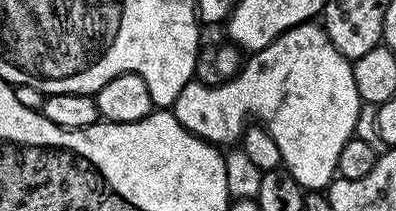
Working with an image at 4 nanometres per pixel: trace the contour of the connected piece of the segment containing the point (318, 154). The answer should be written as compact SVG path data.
M309 21L284 31L270 45L266 45L266 49L249 54L239 72L225 83L188 83L186 89L178 93L174 114L187 131L213 145L235 144L246 130L248 111L257 115L260 118L257 120L268 128L270 137L274 137L274 145L278 145L284 158L283 166L291 171L305 192L323 192L337 178L338 157L342 153L342 145L353 138L361 106L362 100L354 85L352 63L338 53L319 22Z

